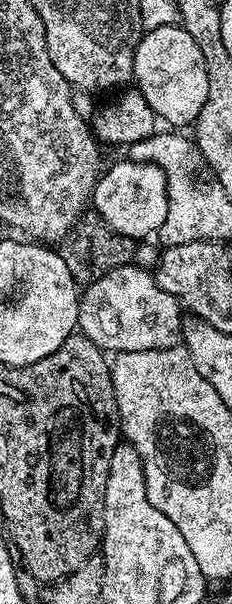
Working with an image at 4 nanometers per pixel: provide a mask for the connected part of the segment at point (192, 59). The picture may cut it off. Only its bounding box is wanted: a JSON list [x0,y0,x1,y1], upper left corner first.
[133,24,209,125]

